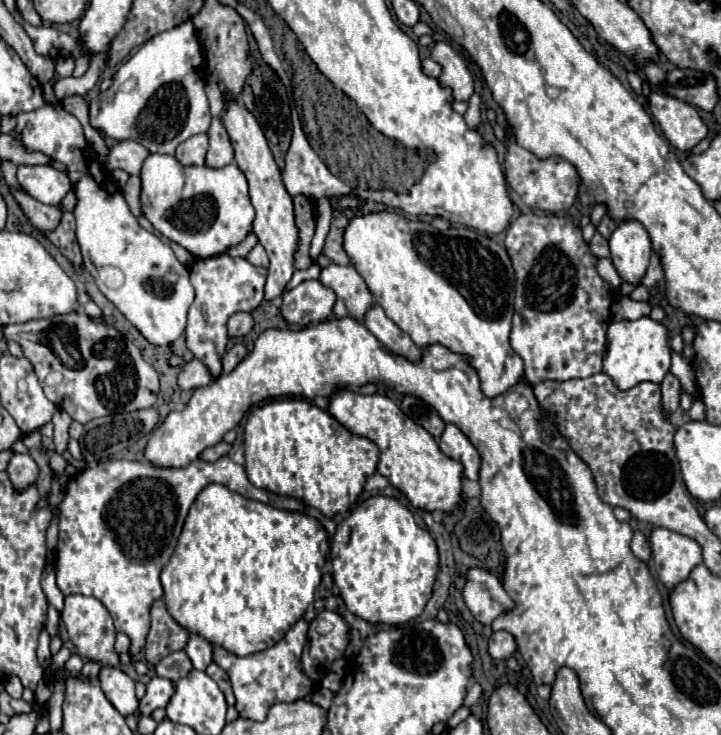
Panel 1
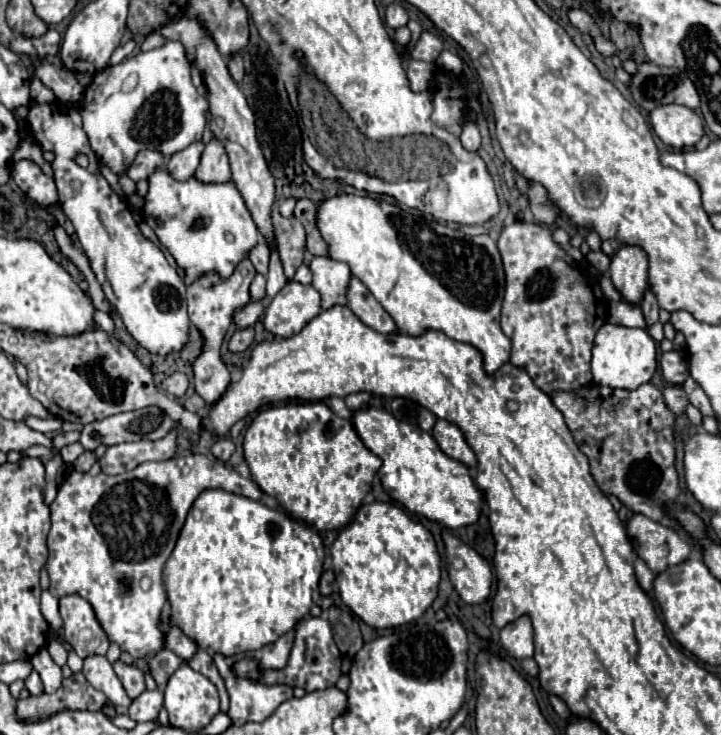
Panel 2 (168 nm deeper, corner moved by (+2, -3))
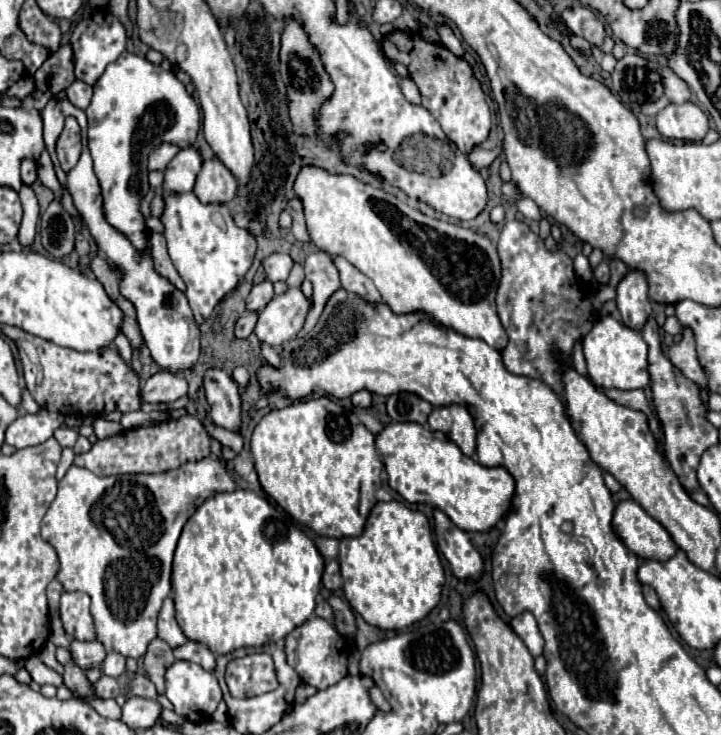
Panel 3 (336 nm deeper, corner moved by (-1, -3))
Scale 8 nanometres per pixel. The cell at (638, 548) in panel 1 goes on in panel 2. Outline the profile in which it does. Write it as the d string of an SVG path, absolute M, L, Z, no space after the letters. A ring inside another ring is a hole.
M636 558L634 562L634 568L636 568L636 578L638 578L638 584L644 592L650 592L652 590L652 580L654 580L654 572L646 566L644 560Z

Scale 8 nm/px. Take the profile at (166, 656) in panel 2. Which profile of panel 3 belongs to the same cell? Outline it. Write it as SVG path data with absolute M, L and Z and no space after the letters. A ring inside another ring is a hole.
M155 638L147 648L143 666L145 666L149 680L155 684L155 688L159 692L165 690L165 672L173 664L175 664L173 650L169 646L165 646L165 642L161 642L161 638Z

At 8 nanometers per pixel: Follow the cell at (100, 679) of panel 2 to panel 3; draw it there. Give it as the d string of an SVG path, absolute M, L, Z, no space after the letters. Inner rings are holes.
M77 640L71 642L71 654L77 666L83 670L101 668L107 656L105 646L101 642L77 642Z

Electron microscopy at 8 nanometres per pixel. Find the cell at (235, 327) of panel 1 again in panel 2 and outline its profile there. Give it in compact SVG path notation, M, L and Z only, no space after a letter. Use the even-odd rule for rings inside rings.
M262 300L258 302L250 302L246 304L244 308L240 308L236 314L234 314L234 322L238 328L248 328L248 326L254 326L258 322L258 318L262 316L264 312L264 304Z

